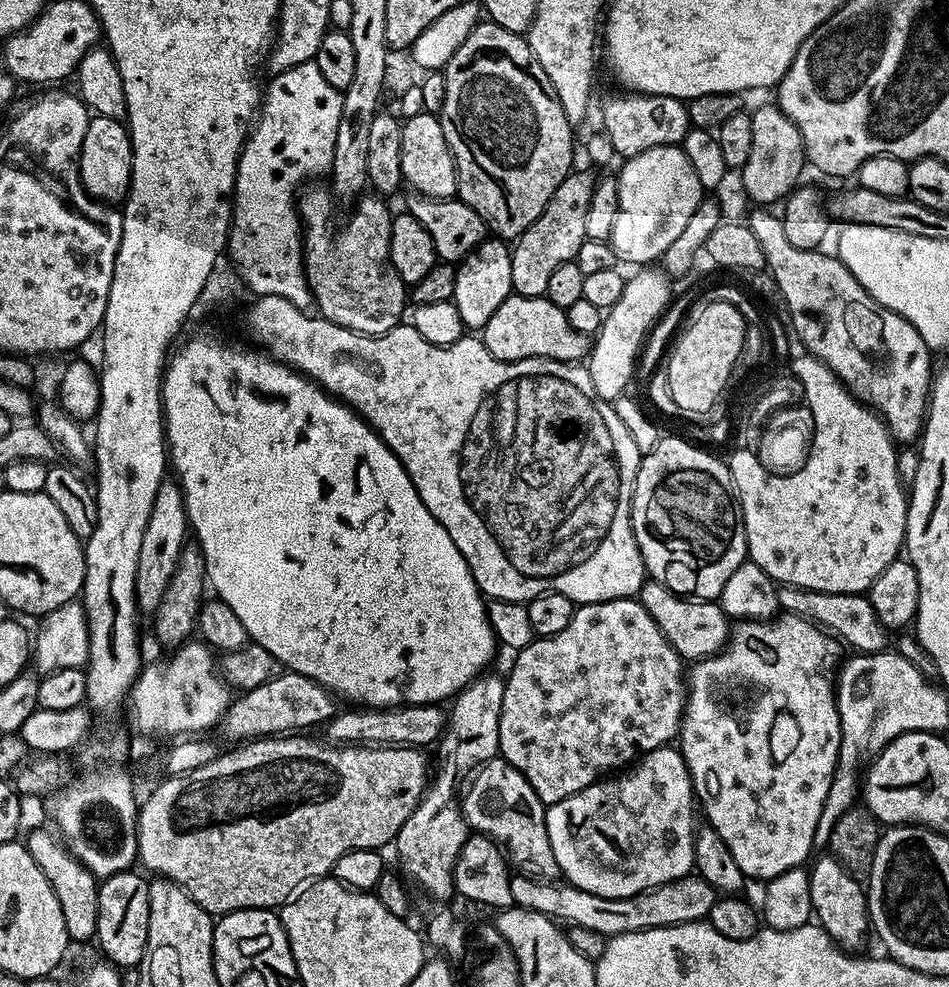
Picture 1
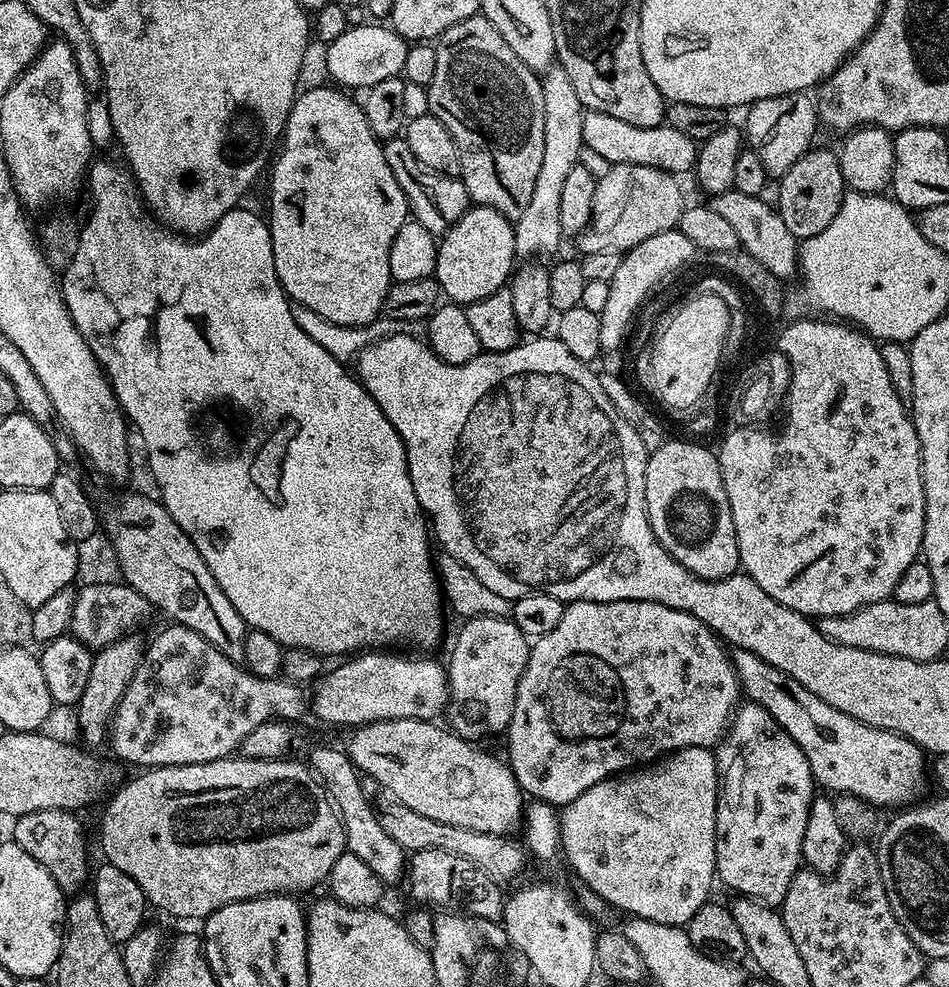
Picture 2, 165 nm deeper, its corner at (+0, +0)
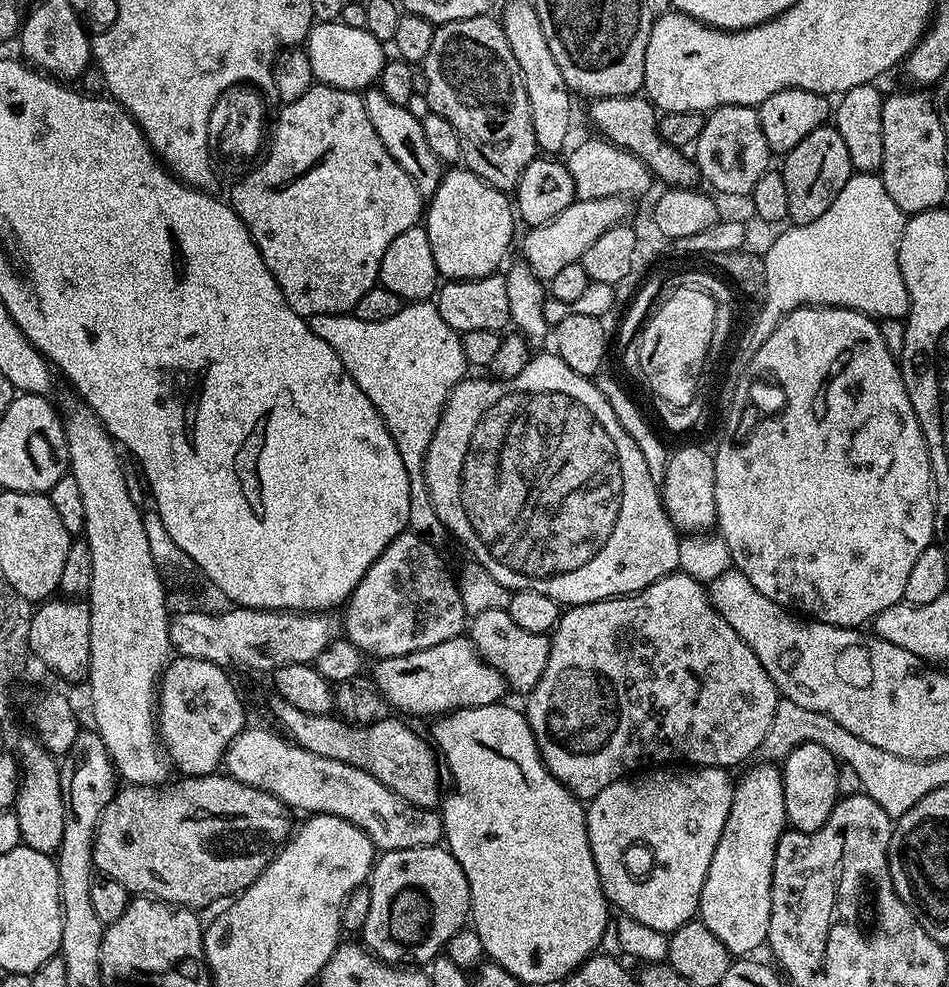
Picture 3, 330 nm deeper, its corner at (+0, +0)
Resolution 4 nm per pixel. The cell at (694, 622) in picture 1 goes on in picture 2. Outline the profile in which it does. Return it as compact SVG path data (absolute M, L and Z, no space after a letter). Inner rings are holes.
M737 648L731 657L743 695L751 703L763 706L776 725L790 734L802 754L806 754L812 777L821 789L829 788L824 790L832 794L856 795L881 809L899 809L923 797L920 795L924 792L926 753L913 740L858 722L858 718L842 714L842 710L834 710L830 702L822 702L818 694L810 694L806 686L762 662L762 658L750 654L750 650Z

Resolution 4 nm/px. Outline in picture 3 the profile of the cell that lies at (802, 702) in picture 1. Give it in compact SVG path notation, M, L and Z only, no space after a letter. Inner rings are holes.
M772 762L757 763L757 768L752 768L745 774L741 780L735 781L732 789L732 805L730 806L730 814L726 818L726 826L722 830L722 838L718 838L718 846L714 850L714 858L710 858L710 870L706 870L706 882L702 882L702 894L700 895L700 907L698 909L698 919L710 930L710 934L714 934L714 938L718 938L718 942L722 942L722 946L726 946L726 950L731 952L733 957L744 958L755 948L763 949L768 938L768 927L770 926L770 894L772 893L772 875L774 874L774 850L778 846L778 838L786 830L788 824L788 815L786 814L786 802L782 794L782 778L780 777L780 768Z

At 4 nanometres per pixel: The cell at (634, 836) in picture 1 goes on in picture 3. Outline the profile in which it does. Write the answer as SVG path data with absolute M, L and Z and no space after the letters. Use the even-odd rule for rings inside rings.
M656 766L651 770L641 771L639 774L629 775L622 780L615 780L602 794L598 794L593 800L587 801L584 817L586 818L586 830L590 838L590 850L594 854L594 866L598 870L598 878L602 882L604 897L613 909L619 911L631 920L642 922L642 926L650 926L650 930L658 930L665 934L676 932L687 920L697 915L700 907L700 895L702 894L702 882L706 882L706 870L710 870L710 858L714 858L714 850L718 846L718 838L722 838L722 830L726 826L726 818L730 814L732 805L732 789L734 780L727 768L701 768L699 766L680 766L675 772L672 766Z

